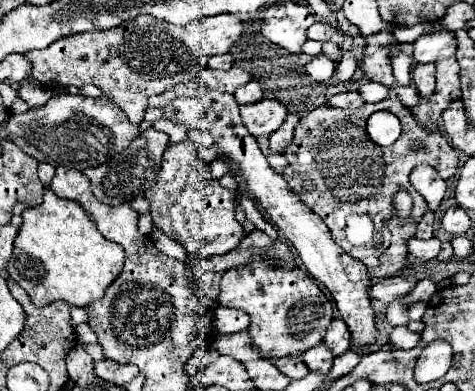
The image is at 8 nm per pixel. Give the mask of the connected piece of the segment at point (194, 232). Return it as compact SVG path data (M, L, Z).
M181 141L175 145L169 145L163 153L163 165L161 165L161 173L159 179L153 187L149 187L145 191L145 199L151 203L149 211L153 217L153 223L167 233L171 239L175 239L177 243L181 243L185 247L185 251L193 257L211 257L211 255L223 255L233 251L243 235L243 227L241 223L235 219L235 203L233 203L233 193L223 189L219 185L219 179L213 179L211 175L211 167L201 159L199 149L191 143L191 141Z

